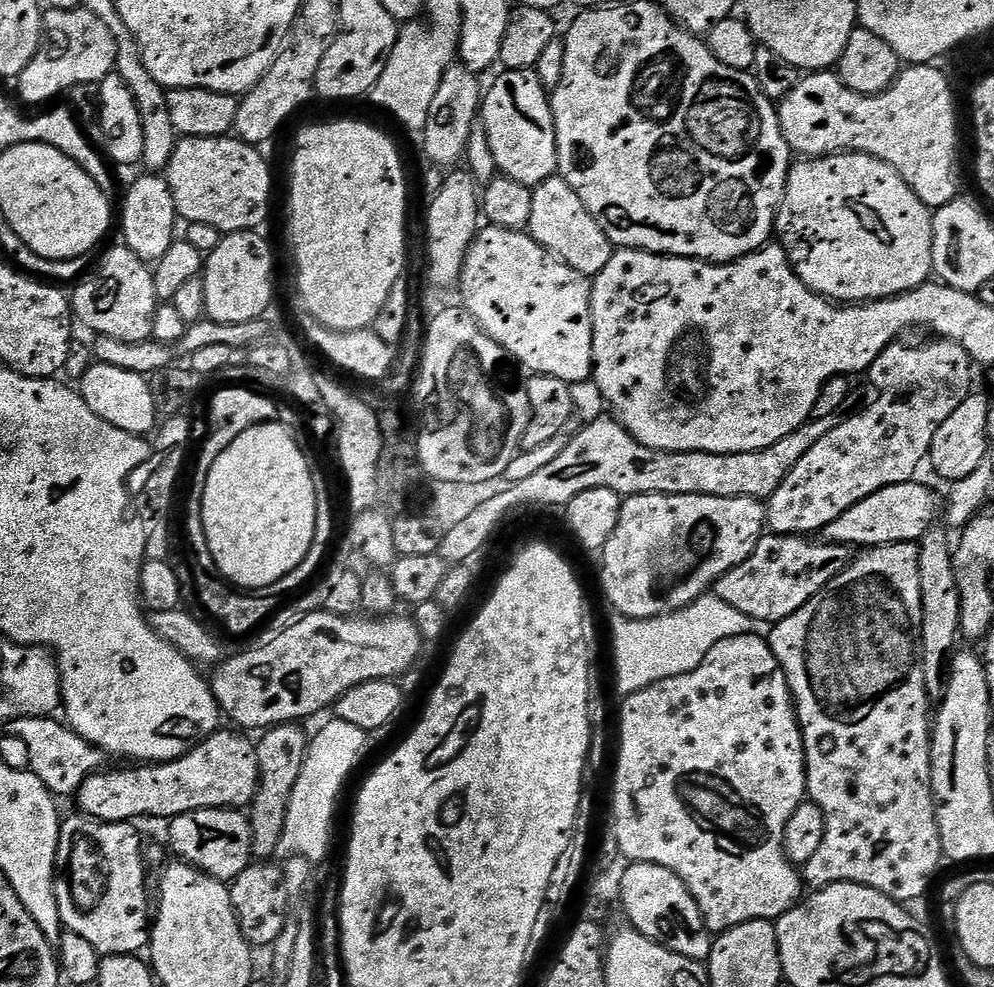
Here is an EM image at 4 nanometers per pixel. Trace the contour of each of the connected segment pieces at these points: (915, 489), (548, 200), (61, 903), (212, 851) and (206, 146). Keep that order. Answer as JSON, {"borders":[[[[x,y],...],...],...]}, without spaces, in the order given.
{"borders":[[[[915,479],[904,484],[886,486],[850,506],[834,522],[830,522],[822,530],[822,536],[830,544],[846,544],[872,548],[877,544],[907,544],[921,540],[936,523],[942,512],[942,500],[936,497],[932,488],[924,484],[916,484]]],[[[558,174],[532,189],[534,207],[530,210],[530,222],[527,231],[533,240],[547,250],[557,260],[568,264],[575,272],[594,278],[602,270],[606,270],[606,262],[610,262],[614,246],[610,238],[598,226],[594,214],[586,210],[582,198],[574,194],[574,190]]],[[[75,814],[63,821],[60,826],[60,845],[56,851],[56,897],[58,898],[58,914],[60,923],[67,931],[79,934],[81,938],[86,938],[94,950],[98,950],[101,956],[131,956],[140,954],[149,947],[150,944],[150,908],[148,912],[148,892],[144,889],[146,881],[145,853],[142,851],[140,836],[136,833],[137,825],[132,822],[122,824],[105,824],[103,820],[93,820],[91,816]]],[[[199,808],[181,816],[173,816],[168,828],[171,851],[176,851],[181,861],[213,876],[216,880],[231,882],[253,863],[252,831],[247,815],[234,808]]],[[[193,136],[183,137],[177,143],[166,169],[166,179],[179,219],[188,224],[206,222],[206,226],[214,226],[221,234],[259,229],[272,204],[272,172],[260,152],[263,151],[259,147],[246,144],[239,138],[211,136],[196,140]]]]}

